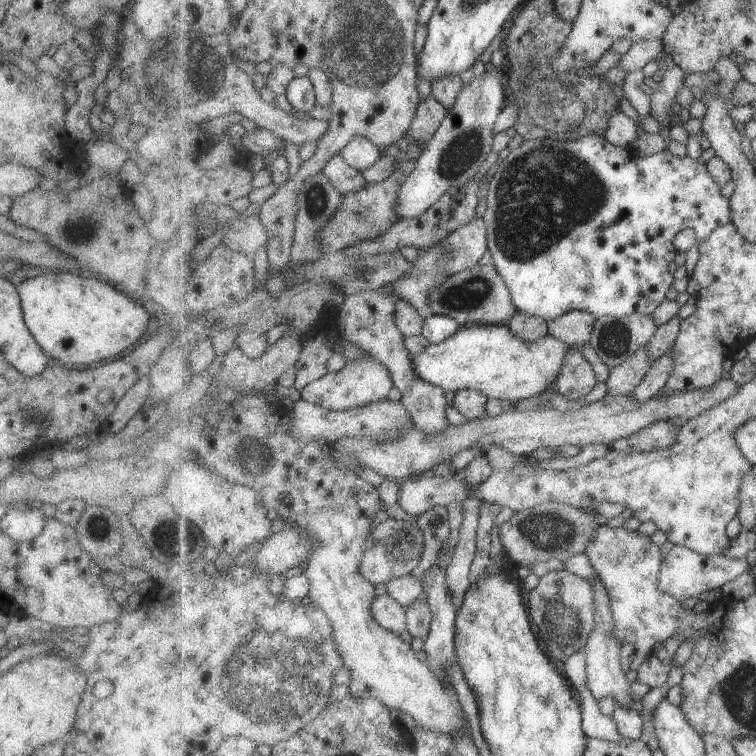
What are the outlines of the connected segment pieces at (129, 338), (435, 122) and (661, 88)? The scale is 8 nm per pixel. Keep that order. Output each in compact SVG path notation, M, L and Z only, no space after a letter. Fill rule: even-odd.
M54 271L41 274L23 280L16 289L20 298L22 319L31 336L47 357L68 368L81 366L81 364L87 367L88 364L99 363L101 359L111 360L113 356L120 356L125 348L135 344L143 332L153 325L153 318L155 318L147 310L147 304L131 298L129 294L125 296L121 293L121 289L99 280L97 276L84 273Z
M432 94L422 97L416 118L413 119L407 135L418 140L421 146L426 146L440 129L447 115L448 108L438 98Z
M674 64L674 66L665 72L662 80L659 81L659 86L653 90L651 94L652 100L652 116L659 123L668 125L672 128L671 122L671 106L673 102L677 103L681 90L685 88L686 70L681 66Z

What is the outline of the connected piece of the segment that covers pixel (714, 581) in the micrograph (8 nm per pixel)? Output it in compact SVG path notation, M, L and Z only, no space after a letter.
M674 545L664 558L659 588L680 601L687 600L691 596L699 596L713 588L722 587L726 582L735 580L750 568L746 559L730 559L726 555L702 555L683 545Z

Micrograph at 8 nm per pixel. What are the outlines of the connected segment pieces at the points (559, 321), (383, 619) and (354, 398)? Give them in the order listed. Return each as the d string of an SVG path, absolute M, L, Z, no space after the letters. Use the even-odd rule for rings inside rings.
M571 311L548 322L550 334L572 347L590 342L598 318L587 311Z
M379 595L373 601L374 617L385 628L394 633L408 632L408 614L405 607L399 604L391 595Z
M365 355L352 361L346 361L342 369L328 372L320 379L309 383L301 391L301 398L330 411L342 411L385 400L391 394L393 386L394 380L389 368L373 355Z

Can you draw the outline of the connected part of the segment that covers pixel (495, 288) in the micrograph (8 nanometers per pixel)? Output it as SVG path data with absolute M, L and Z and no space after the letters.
M495 264L475 265L473 268L452 274L430 290L430 307L433 314L453 317L462 327L479 323L509 324L518 313L512 292Z

